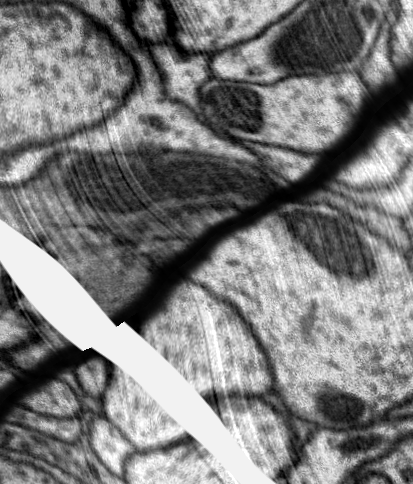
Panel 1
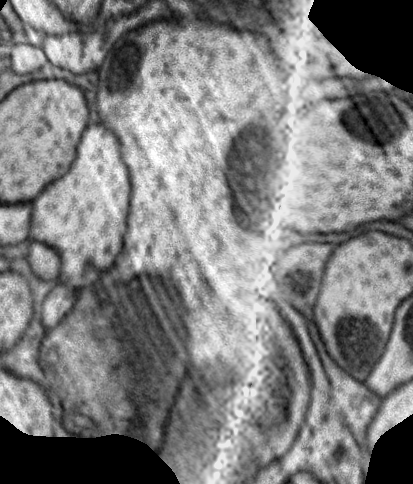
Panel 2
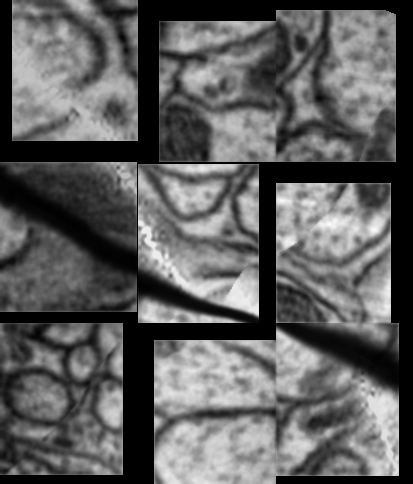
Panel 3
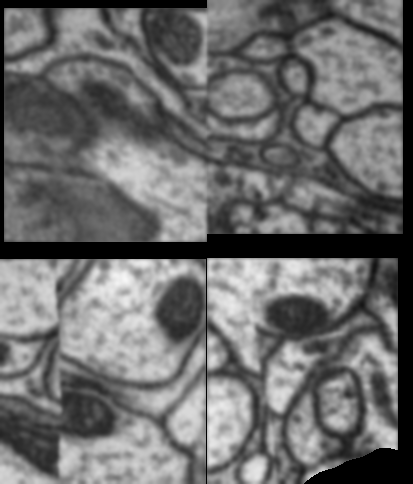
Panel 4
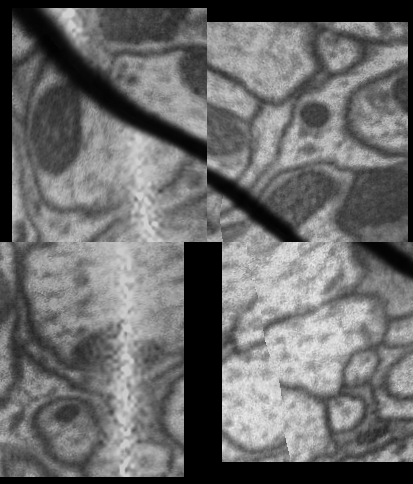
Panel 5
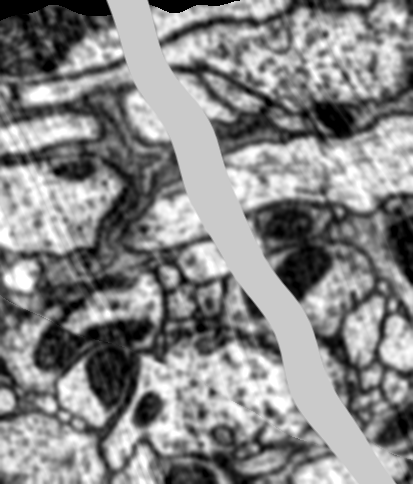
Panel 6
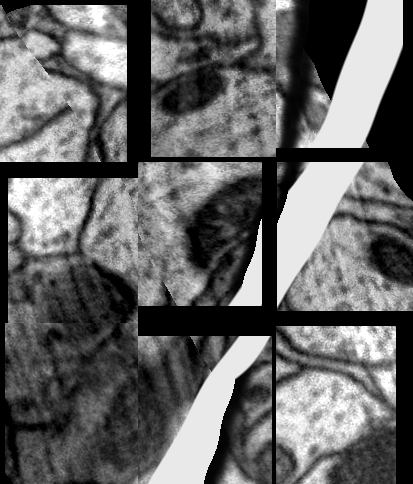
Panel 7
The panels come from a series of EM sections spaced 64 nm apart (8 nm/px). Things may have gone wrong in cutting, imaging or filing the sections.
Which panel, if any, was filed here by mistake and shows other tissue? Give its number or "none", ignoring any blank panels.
6

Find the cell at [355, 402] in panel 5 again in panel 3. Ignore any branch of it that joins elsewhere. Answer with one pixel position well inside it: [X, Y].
[115, 404]

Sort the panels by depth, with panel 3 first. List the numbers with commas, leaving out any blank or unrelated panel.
3, 1, 7, 4, 2, 5

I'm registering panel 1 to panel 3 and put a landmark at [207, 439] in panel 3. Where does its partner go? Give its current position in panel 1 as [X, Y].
[184, 468]

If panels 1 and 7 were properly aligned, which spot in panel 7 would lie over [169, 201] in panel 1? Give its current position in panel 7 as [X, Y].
[158, 365]

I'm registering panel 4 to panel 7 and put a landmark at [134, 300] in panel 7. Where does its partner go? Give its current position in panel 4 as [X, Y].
[165, 205]

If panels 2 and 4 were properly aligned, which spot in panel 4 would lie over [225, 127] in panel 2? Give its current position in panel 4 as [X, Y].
[79, 445]

